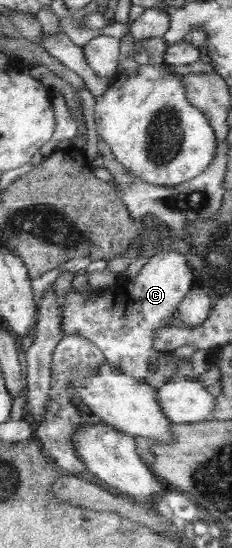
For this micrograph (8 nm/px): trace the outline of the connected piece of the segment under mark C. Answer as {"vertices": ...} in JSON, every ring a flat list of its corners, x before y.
{"vertices":[[161,250,150,257,149,262,139,270,139,274,135,278,119,276,113,284,100,289,86,288,80,291,70,287,61,302,61,334,63,337,84,338,101,350,106,362,113,369,145,383,147,378,153,378,153,374,157,374,155,360,161,356,161,351,153,348,157,330,173,327,175,312,194,283,193,272,183,254,179,254,177,251]]}

